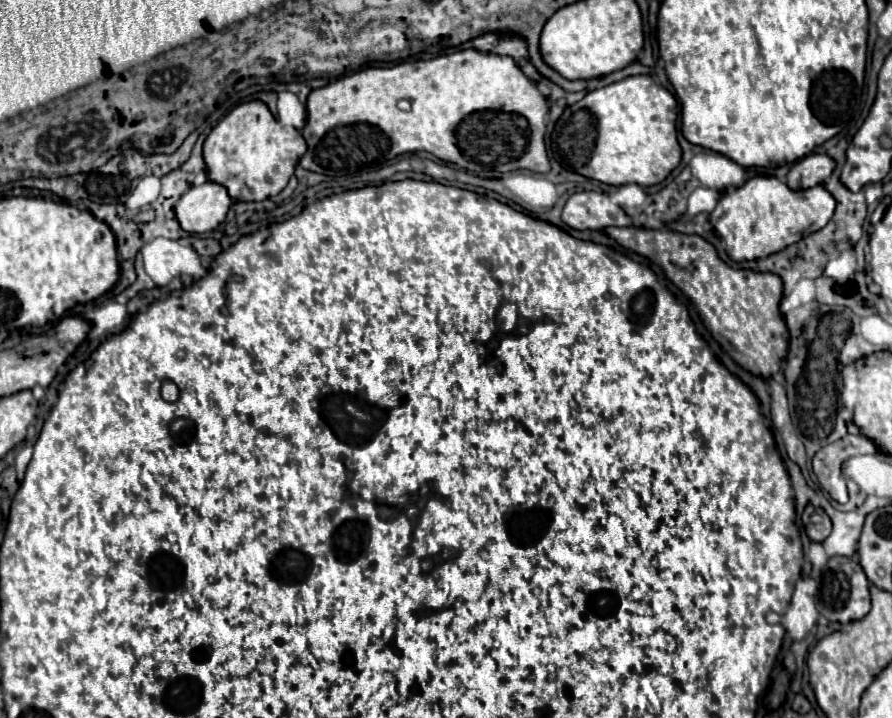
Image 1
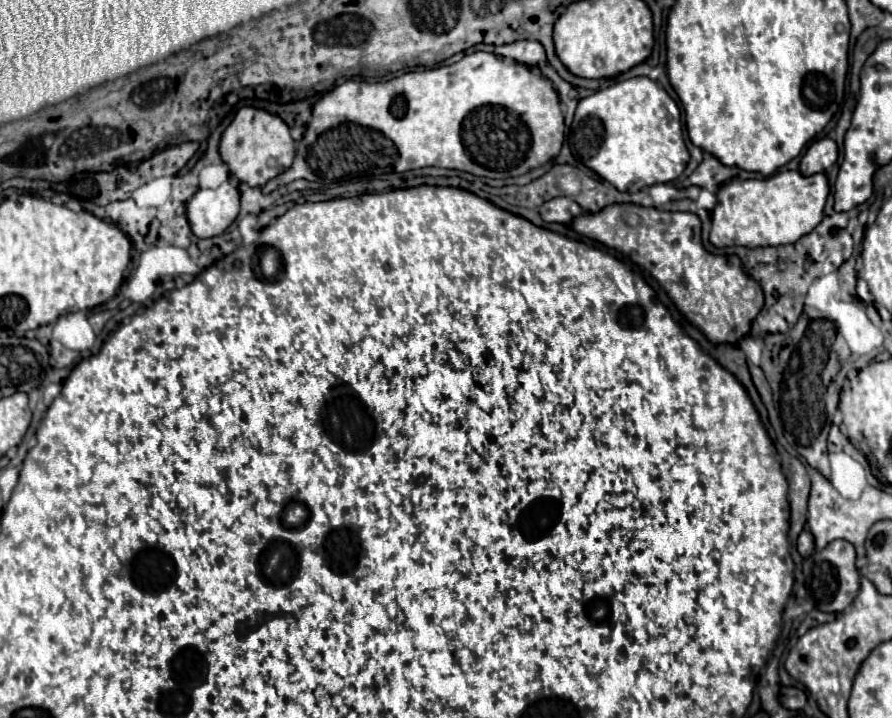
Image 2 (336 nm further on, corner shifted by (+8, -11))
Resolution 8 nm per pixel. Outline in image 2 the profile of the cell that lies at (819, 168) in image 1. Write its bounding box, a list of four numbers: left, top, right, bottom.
[799,137,839,175]

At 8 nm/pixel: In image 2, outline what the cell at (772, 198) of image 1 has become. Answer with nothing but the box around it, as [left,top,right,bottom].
[711,171,829,247]

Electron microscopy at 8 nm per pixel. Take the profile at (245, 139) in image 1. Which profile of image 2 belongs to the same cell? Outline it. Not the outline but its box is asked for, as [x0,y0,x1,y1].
[219,107,295,187]

